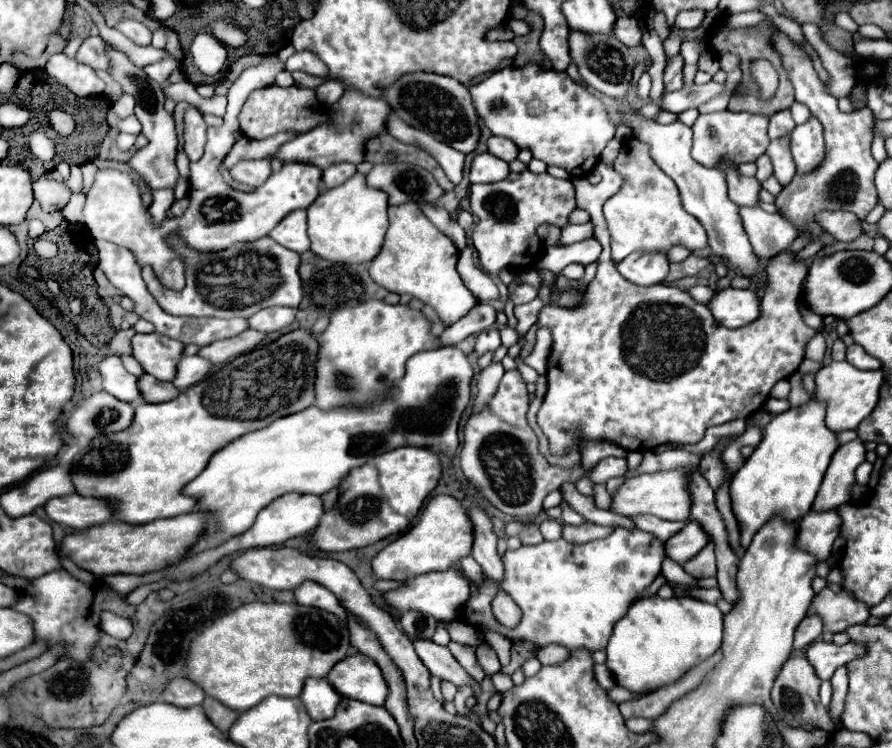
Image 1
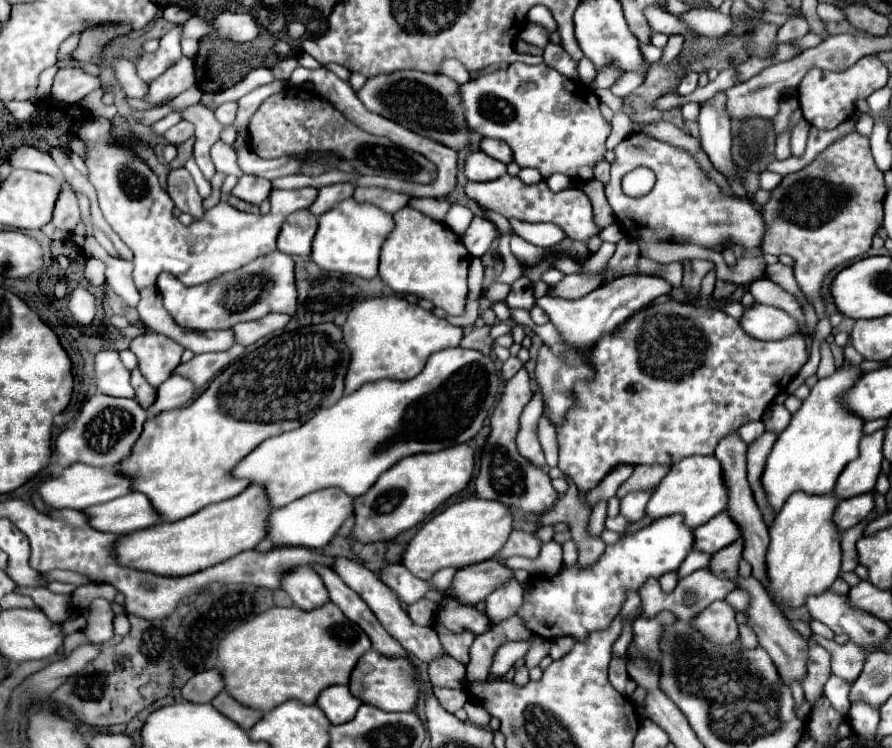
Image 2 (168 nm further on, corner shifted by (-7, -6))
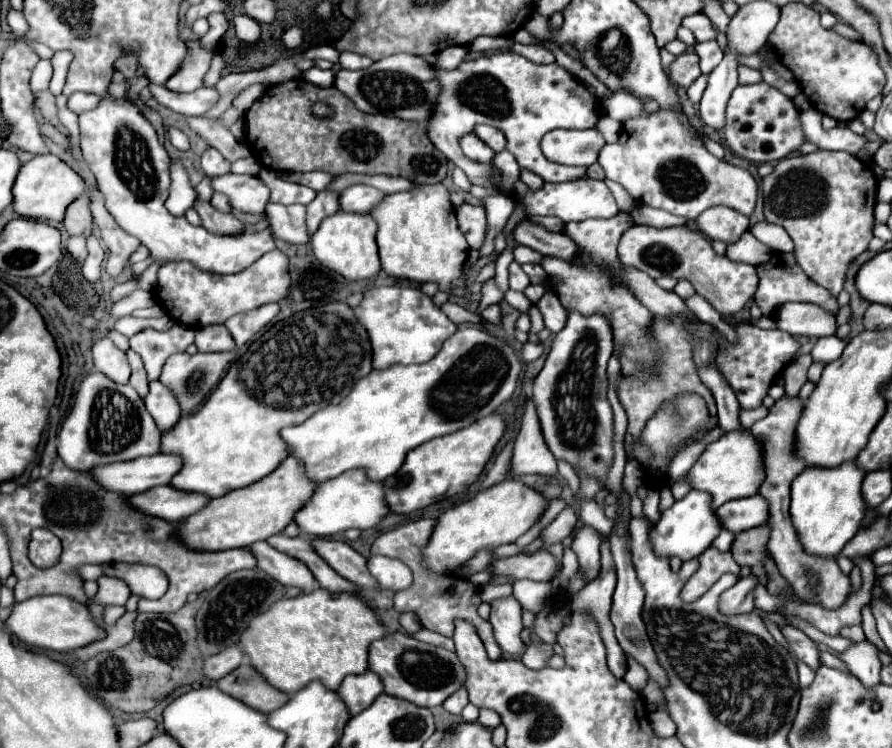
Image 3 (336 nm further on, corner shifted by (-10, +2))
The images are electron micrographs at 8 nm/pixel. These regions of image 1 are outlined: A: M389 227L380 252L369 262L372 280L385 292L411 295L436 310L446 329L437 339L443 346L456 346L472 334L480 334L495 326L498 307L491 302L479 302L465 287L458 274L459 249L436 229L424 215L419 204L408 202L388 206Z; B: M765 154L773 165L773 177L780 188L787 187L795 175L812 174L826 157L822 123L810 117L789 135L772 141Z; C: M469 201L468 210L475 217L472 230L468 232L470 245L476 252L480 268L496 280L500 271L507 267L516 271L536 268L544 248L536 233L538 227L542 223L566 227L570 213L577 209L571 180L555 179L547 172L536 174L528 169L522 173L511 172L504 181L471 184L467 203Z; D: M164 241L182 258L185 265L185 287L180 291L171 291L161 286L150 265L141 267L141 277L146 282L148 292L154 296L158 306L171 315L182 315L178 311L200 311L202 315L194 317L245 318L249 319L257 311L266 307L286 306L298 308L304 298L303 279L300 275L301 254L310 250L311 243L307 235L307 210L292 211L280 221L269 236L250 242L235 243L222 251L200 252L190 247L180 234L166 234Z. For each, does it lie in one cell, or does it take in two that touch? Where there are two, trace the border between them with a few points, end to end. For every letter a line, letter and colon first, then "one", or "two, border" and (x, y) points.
A: two, border (478, 301), (464, 316), (446, 326)
B: two, border (789, 135), (788, 150), (795, 165), (795, 174)
C: one
D: two, border (269, 236), (281, 245), (300, 254)

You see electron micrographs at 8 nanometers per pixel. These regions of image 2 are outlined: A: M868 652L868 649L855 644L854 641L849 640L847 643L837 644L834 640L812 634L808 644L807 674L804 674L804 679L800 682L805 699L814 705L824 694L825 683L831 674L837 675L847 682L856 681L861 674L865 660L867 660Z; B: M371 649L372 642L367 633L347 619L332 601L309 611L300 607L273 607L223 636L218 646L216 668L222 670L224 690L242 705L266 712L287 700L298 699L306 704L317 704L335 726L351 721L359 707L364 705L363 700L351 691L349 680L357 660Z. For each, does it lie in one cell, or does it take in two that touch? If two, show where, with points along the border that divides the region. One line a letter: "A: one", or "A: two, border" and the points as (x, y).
A: two, border (810, 641), (821, 645), (829, 654), (830, 670), (832, 673)
B: two, border (348, 684), (332, 684), (325, 688), (318, 695), (316, 703)

